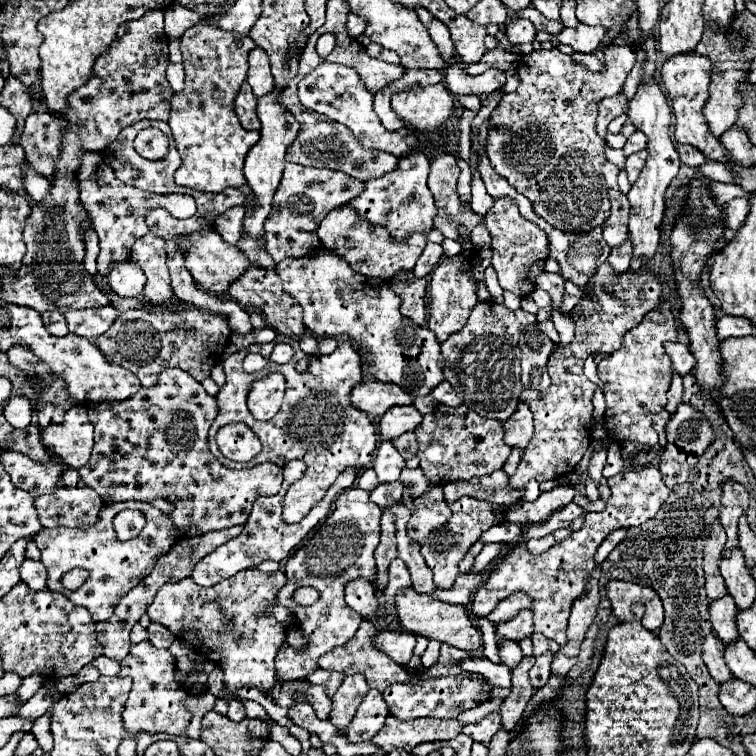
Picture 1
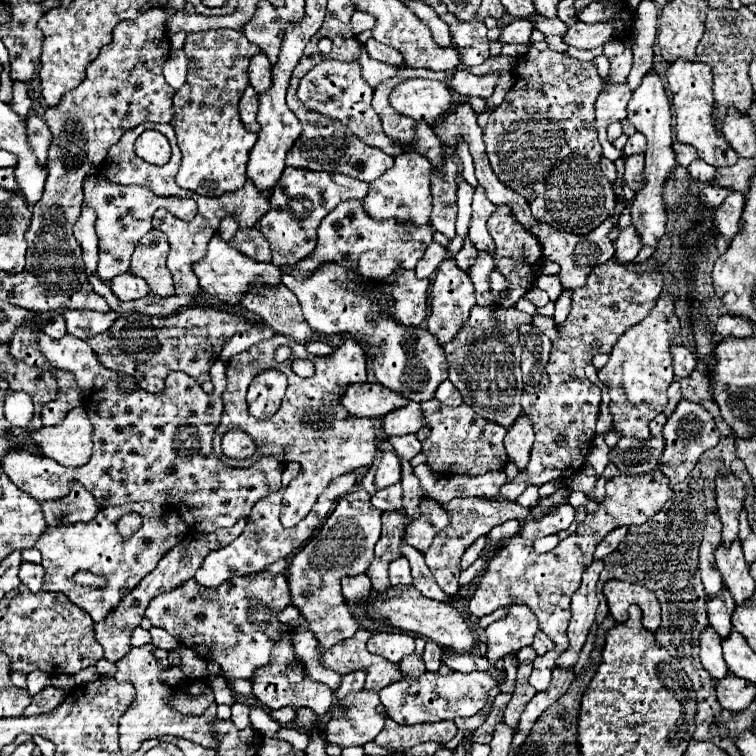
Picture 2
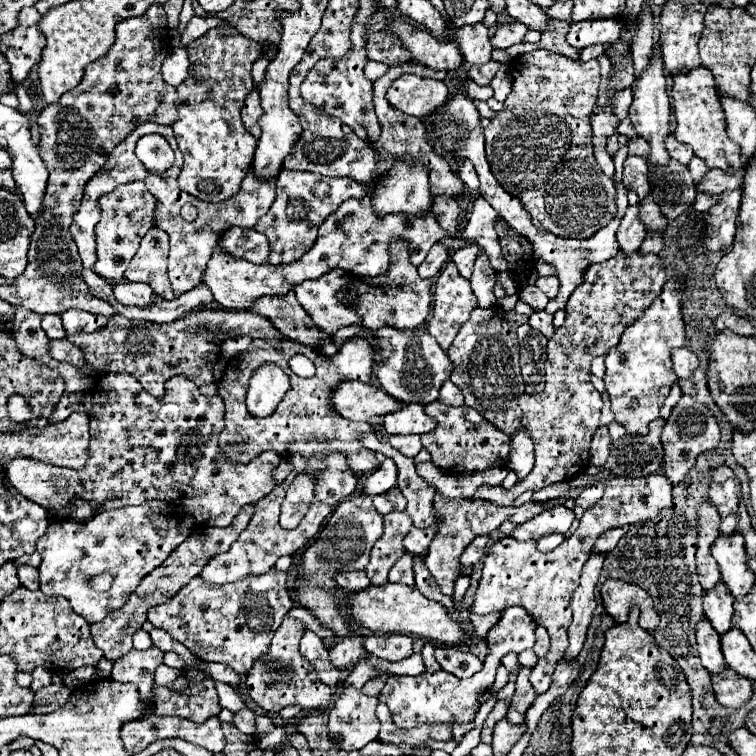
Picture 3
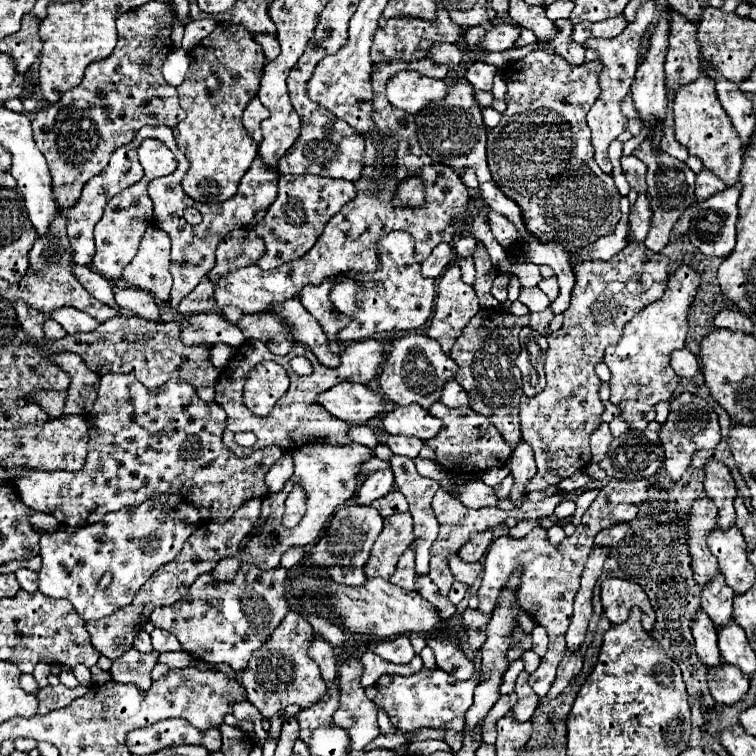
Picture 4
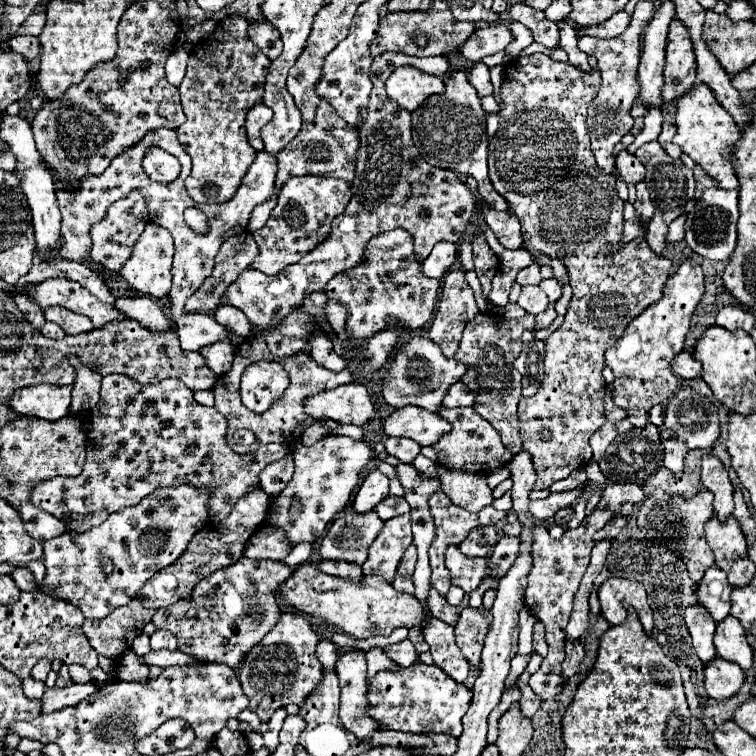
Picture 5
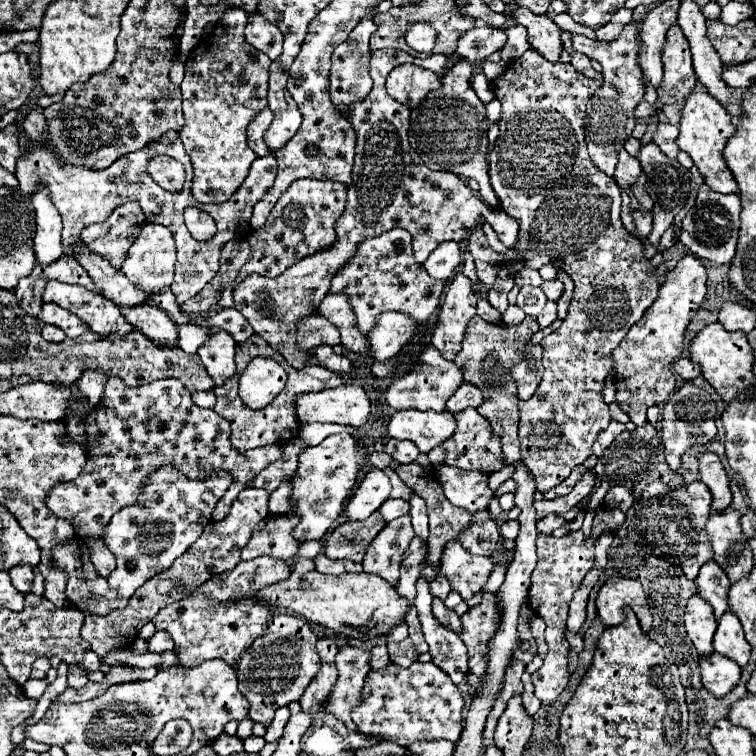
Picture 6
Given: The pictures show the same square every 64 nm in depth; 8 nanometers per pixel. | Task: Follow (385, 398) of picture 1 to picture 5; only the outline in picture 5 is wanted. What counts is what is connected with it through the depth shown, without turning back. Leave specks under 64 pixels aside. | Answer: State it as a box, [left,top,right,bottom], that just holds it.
[304,384,374,424]

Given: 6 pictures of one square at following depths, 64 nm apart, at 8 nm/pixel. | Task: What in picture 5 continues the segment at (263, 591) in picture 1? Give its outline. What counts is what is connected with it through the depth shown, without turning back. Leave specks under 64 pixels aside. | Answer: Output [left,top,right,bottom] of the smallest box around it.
[152,558,292,668]

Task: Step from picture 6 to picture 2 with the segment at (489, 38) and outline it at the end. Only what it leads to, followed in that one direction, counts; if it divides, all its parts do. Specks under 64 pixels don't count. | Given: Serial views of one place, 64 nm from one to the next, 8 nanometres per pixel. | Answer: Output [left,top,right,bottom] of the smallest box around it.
[498,20,532,44]

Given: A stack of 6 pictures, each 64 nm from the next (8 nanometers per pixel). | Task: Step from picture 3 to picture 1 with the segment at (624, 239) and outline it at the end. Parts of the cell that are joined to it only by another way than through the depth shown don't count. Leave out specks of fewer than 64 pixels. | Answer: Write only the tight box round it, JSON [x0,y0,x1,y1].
[608,238,632,274]

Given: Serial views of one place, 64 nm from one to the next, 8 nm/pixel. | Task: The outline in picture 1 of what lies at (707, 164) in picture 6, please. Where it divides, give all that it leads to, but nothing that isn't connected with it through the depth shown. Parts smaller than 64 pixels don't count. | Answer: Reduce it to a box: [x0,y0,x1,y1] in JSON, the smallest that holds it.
[662,52,732,164]

